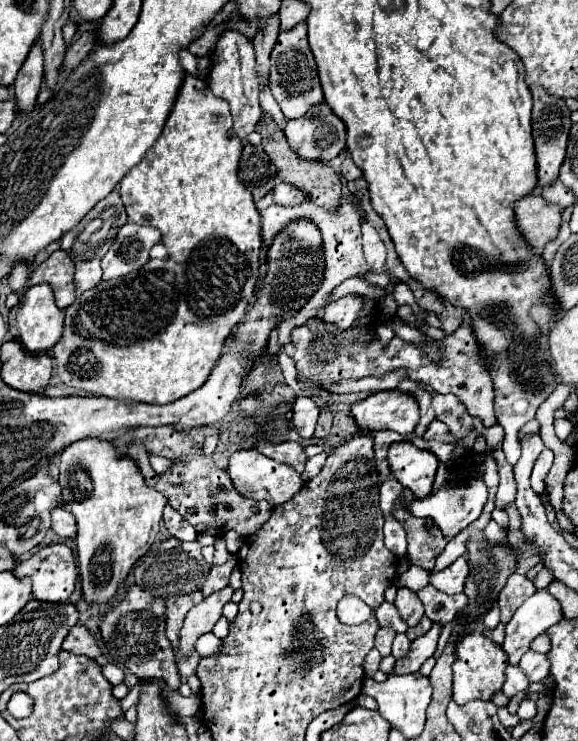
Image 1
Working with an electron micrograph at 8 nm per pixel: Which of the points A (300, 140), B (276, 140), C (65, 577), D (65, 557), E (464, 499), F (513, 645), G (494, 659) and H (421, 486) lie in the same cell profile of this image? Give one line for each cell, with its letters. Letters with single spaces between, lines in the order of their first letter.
A
B
C D
E
F
G
H

